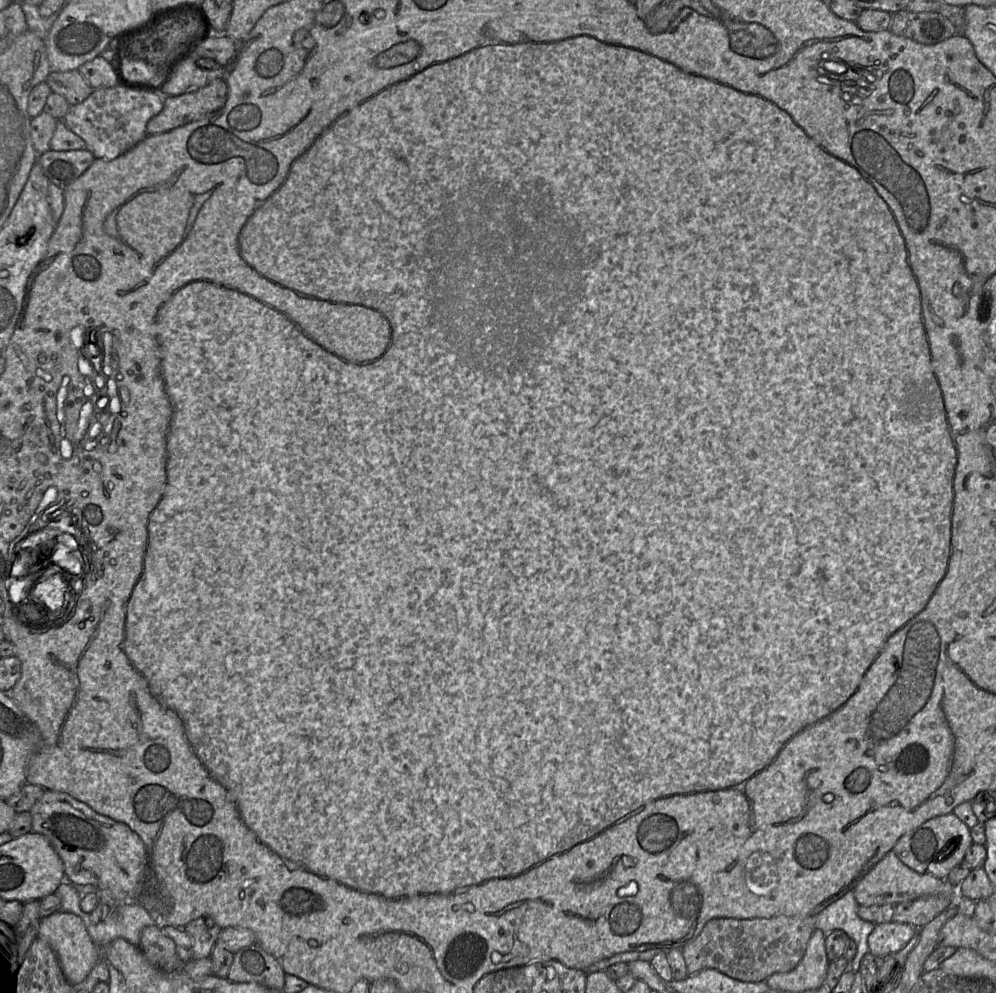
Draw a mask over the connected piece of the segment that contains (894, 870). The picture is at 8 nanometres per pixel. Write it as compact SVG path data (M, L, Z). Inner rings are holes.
M893 851L888 852L879 860L852 889L860 906L897 905L926 895L941 895L955 903L961 898L957 888L947 879L940 879L929 874L920 874L904 865Z

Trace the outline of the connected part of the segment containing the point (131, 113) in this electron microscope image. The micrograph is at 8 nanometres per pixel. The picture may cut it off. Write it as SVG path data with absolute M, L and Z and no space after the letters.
M117 84L110 88L94 89L85 101L70 106L62 121L69 130L85 141L86 149L95 159L113 160L147 136L148 121L160 113L163 106L164 97L161 92Z

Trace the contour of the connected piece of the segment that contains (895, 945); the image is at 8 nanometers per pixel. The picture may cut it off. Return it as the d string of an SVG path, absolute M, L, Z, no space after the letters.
M894 921L875 923L868 936L869 953L875 956L888 956L903 949L916 932L914 926Z

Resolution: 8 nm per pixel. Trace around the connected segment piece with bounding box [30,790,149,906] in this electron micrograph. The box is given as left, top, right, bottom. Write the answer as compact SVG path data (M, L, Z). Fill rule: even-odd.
M46 790L30 810L32 832L45 835L63 862L65 879L76 887L94 887L109 891L125 904L142 905L142 895L149 888L148 880L142 887L147 852L141 838L127 825L95 812L87 804L63 793Z

